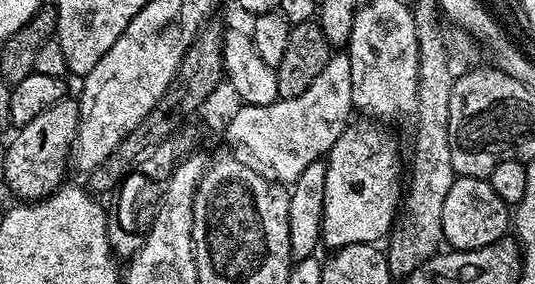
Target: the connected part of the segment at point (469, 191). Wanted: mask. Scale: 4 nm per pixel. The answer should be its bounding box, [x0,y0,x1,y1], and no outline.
[442,176,511,250]

